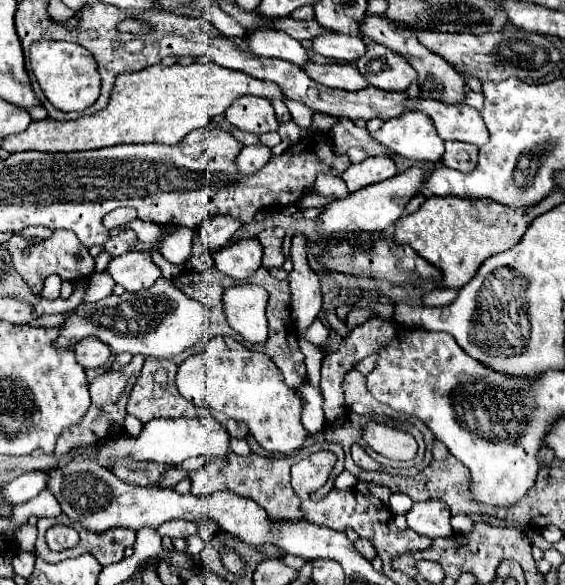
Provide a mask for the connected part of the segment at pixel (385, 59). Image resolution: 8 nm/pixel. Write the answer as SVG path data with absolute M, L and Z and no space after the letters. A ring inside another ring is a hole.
M376 42L368 44L368 50L356 62L356 68L370 86L388 92L402 92L418 78L418 74L408 66L408 62L400 54Z

